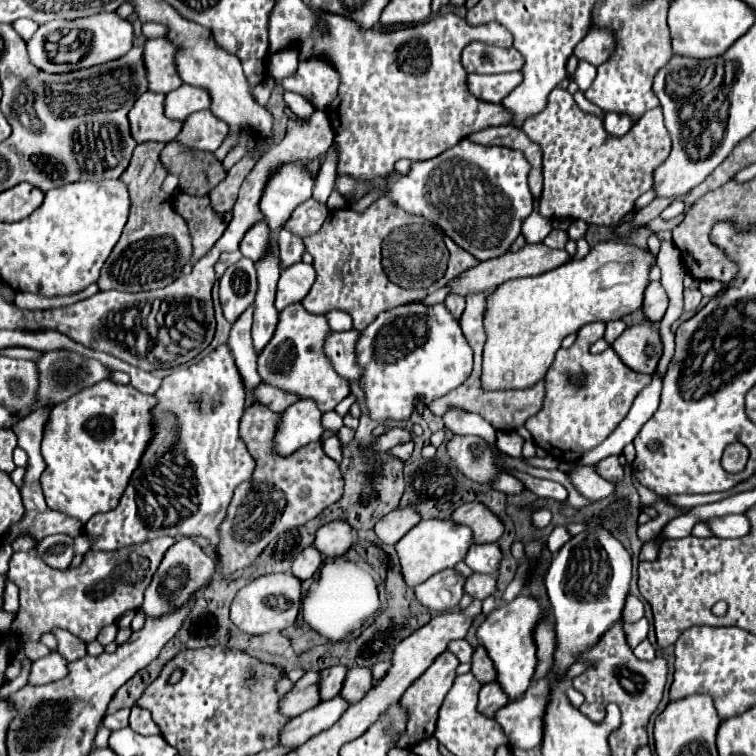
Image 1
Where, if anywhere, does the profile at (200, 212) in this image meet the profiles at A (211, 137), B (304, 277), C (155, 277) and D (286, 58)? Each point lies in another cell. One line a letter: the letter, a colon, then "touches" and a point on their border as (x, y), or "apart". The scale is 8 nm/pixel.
A: apart
B: apart
C: touches (187, 227)
D: apart

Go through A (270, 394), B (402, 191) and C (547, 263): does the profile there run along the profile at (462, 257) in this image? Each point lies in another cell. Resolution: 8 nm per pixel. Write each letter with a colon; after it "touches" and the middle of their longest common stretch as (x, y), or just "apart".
A: apart
B: touches (462, 247)
C: touches (463, 270)

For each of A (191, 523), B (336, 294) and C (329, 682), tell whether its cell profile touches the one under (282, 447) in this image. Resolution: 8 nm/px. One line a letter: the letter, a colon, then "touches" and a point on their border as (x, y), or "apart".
A: apart
B: apart
C: apart

